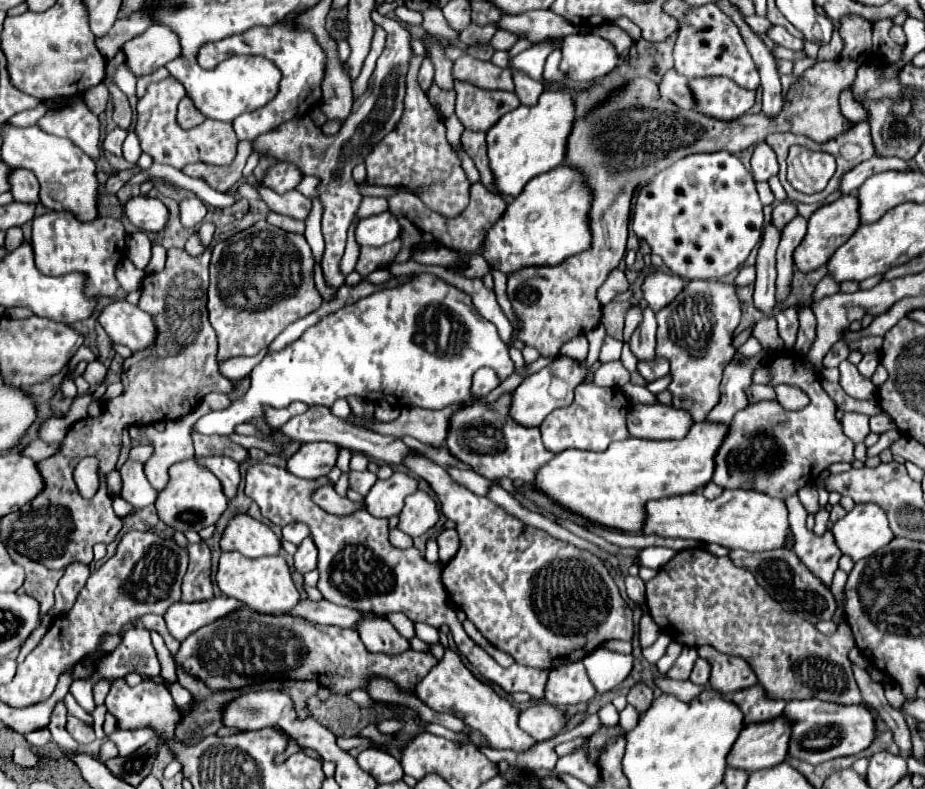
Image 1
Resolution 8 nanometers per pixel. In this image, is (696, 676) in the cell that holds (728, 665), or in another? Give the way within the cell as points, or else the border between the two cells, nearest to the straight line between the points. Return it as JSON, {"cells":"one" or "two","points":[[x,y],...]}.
{"cells":"two","points":[[699,657],[706,657],[709,660],[709,665],[711,665],[710,679],[708,680],[708,688]]}

